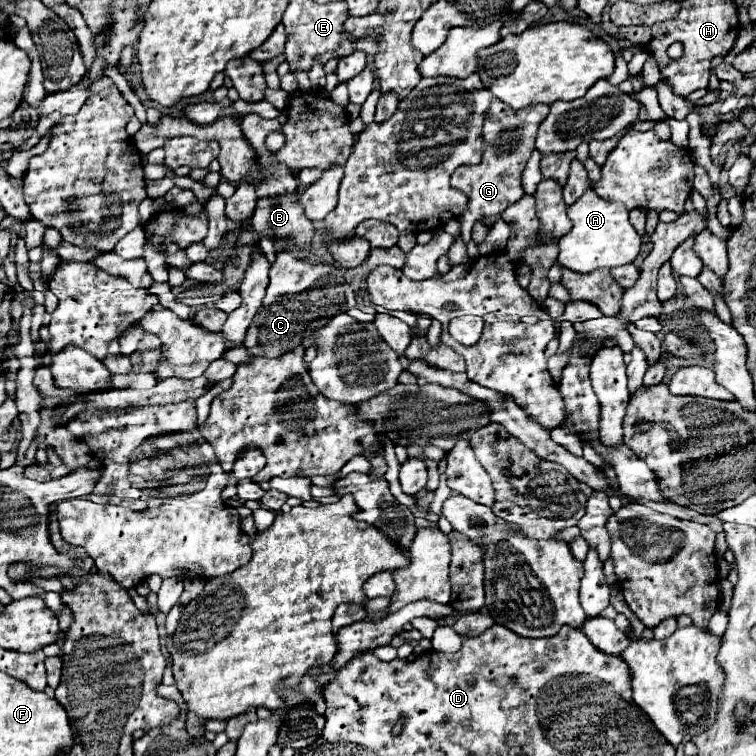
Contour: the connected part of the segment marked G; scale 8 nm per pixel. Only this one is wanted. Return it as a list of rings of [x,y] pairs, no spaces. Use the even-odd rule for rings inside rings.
[[[498,98],[492,100],[484,126],[482,126],[482,160],[480,164],[459,166],[456,174],[452,174],[452,186],[462,190],[468,196],[468,208],[464,210],[460,224],[462,224],[462,240],[470,242],[470,230],[474,222],[482,220],[484,216],[494,216],[504,212],[508,206],[518,202],[524,196],[522,188],[522,170],[526,168],[526,162],[534,150],[534,140],[540,122],[548,116],[550,106],[546,104],[532,104],[522,110],[512,110]]]

